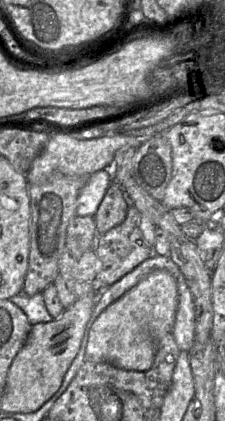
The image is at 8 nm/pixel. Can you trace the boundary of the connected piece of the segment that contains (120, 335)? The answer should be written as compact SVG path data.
M166 270L150 272L97 317L89 331L86 361L108 362L124 370L149 370L157 343L164 335L172 333L177 306L175 278Z

